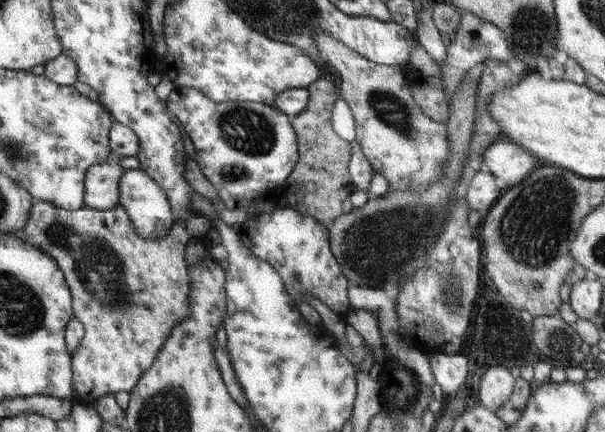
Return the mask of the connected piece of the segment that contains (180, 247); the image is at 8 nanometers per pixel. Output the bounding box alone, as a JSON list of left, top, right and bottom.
[20,200,213,405]

